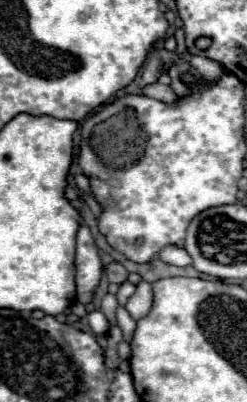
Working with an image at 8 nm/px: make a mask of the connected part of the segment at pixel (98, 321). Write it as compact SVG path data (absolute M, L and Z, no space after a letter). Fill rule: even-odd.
M98 310L90 312L90 314L88 314L88 322L90 322L90 328L92 328L92 332L94 332L96 336L108 332L108 320L106 320L106 316L104 316L102 312L98 312Z

